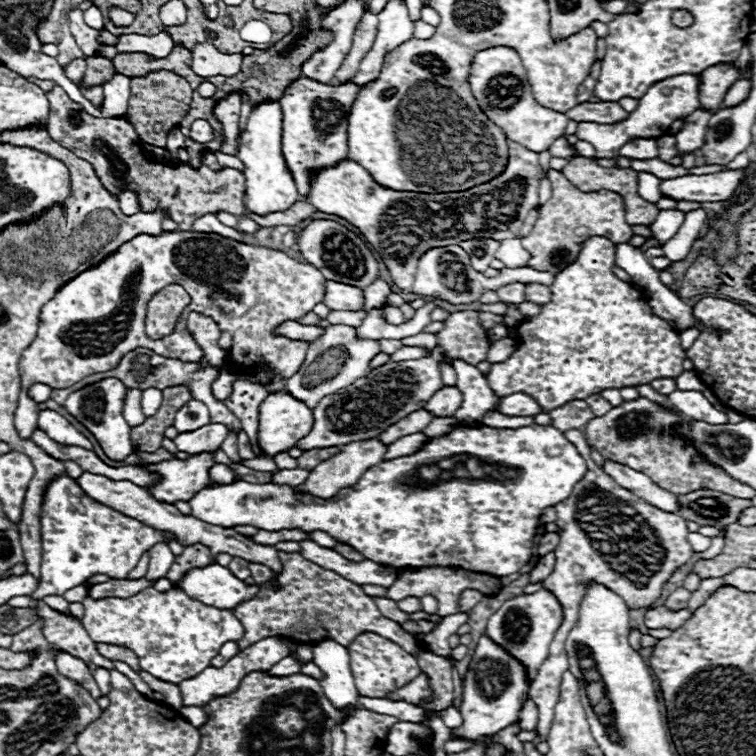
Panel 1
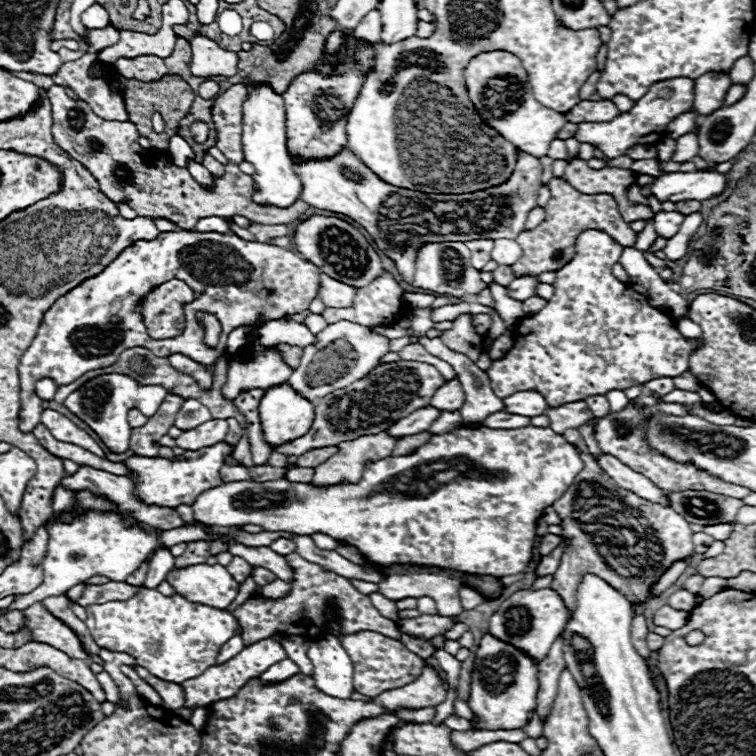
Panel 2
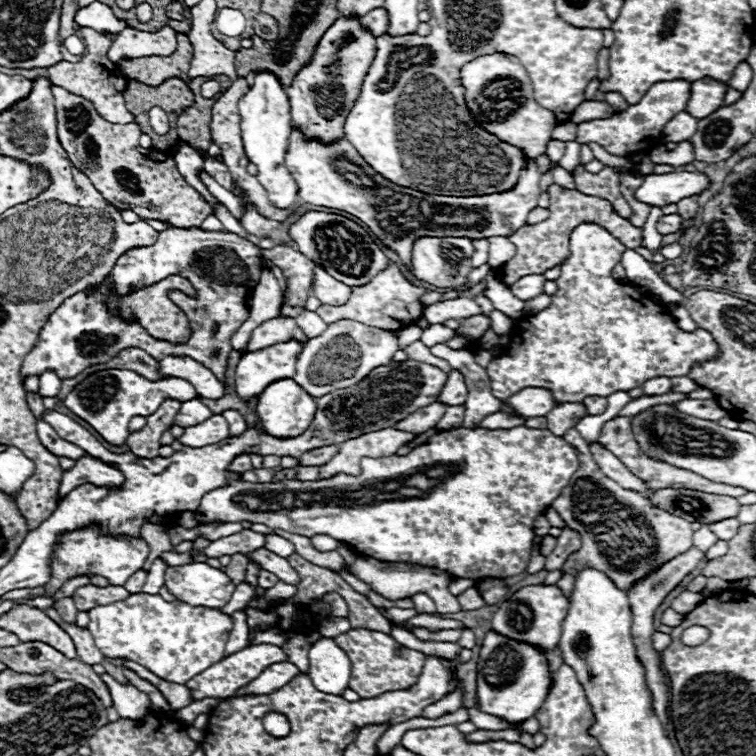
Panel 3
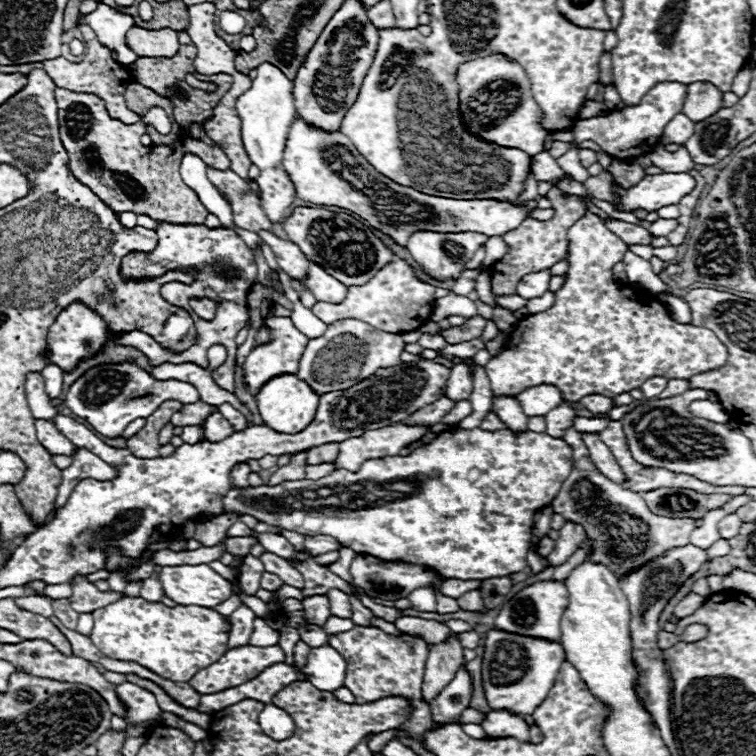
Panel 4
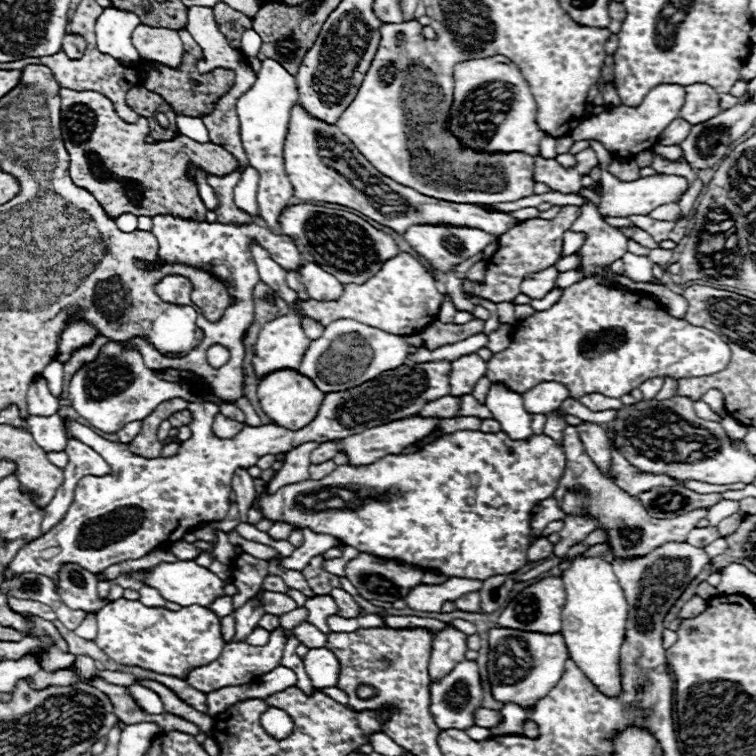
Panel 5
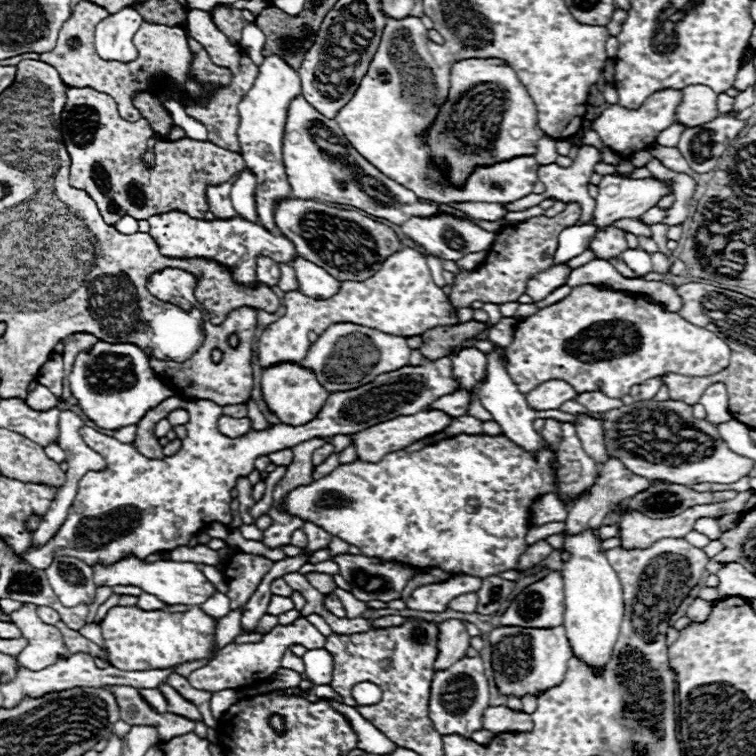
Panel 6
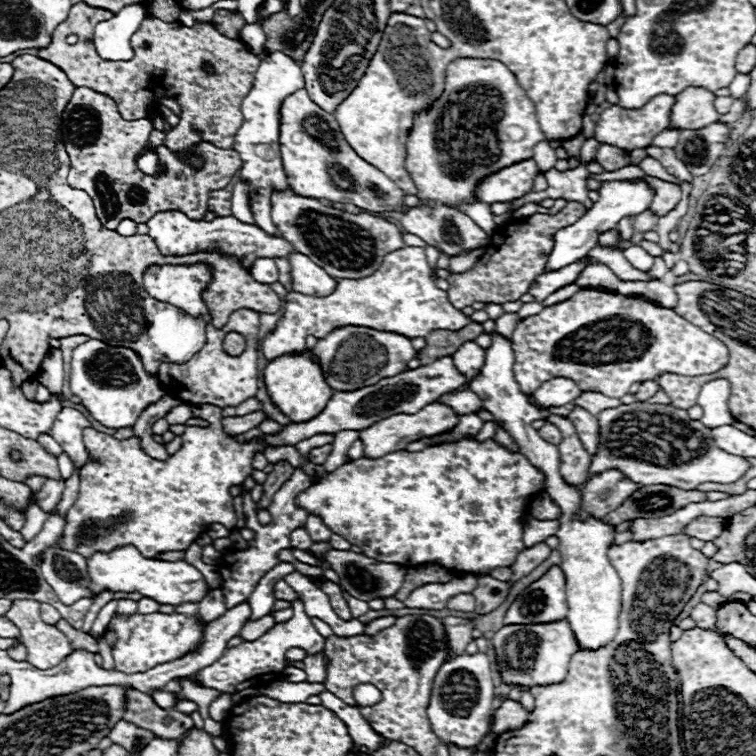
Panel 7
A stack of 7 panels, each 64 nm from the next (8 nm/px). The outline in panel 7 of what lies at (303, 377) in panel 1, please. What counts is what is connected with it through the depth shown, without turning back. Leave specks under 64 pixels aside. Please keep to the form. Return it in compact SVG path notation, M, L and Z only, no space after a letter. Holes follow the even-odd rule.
M362 326L334 328L324 338L320 338L310 352L320 364L326 384L332 390L342 390L342 392L358 390L360 386L372 386L372 382L378 382L384 376L398 374L400 370L406 370L406 362L416 356L410 338Z

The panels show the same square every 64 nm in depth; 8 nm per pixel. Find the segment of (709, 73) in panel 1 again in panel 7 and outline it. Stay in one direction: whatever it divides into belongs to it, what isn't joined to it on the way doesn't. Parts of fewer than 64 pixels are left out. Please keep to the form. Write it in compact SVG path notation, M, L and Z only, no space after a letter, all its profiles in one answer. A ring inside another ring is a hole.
M692 86L676 96L676 106L672 108L672 126L680 130L698 130L718 120L714 108L714 94L710 90Z

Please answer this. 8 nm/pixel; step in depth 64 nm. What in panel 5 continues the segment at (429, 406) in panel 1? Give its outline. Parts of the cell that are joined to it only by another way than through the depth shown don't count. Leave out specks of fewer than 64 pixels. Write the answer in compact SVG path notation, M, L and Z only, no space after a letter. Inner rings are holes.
M476 354L462 356L452 362L450 396L466 396L476 386L478 378L486 374L486 362Z

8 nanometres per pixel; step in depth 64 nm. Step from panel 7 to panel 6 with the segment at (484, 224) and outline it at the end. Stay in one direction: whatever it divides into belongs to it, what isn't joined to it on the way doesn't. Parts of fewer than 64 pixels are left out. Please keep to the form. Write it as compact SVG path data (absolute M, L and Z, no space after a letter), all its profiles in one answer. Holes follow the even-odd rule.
M462 202L447 204L450 207L466 212L469 216L477 220L494 221L506 214L504 204L485 202Z

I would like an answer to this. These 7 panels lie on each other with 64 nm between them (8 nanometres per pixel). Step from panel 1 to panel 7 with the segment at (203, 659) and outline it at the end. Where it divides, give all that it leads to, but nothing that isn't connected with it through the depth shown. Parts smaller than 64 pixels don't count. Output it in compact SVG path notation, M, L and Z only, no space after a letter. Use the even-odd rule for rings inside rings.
M136 612L132 616L114 614L108 624L108 630L114 630L116 634L116 644L112 646L116 670L134 674L150 670L152 666L164 662L174 662L200 648L204 640L204 626L206 624L198 622L196 616L188 614L162 614L162 612L152 612L152 614Z

